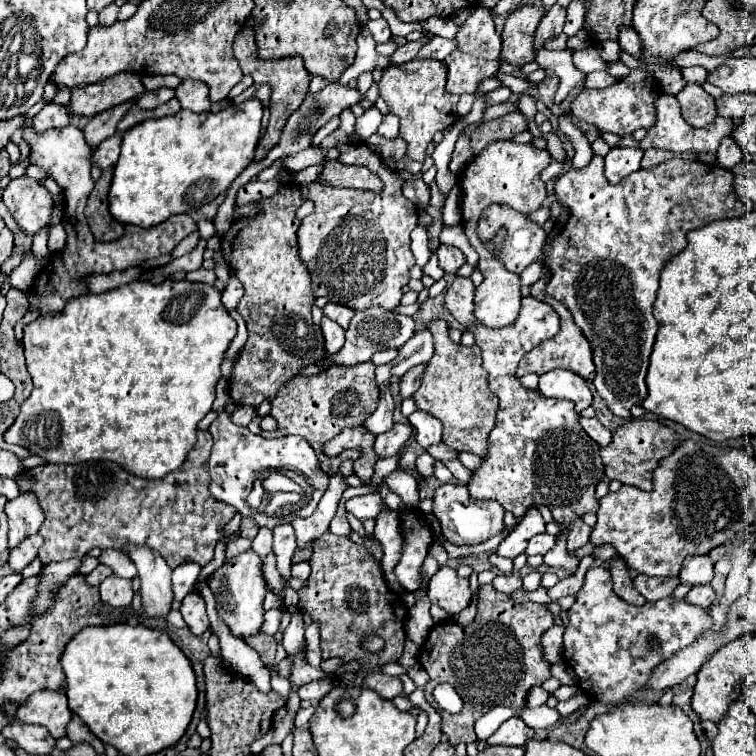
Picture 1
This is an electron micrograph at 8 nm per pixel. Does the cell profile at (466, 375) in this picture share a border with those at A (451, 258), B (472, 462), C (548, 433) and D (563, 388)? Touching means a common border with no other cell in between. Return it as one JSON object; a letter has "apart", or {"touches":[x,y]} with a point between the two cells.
{"A":"apart","B":{"touches":[472,453]},"C":{"touches":[492,393]},"D":"apart"}

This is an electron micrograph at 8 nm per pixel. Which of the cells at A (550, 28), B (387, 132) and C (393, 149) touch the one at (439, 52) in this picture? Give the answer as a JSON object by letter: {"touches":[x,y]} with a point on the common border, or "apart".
{"A":"apart","B":"apart","C":"apart"}

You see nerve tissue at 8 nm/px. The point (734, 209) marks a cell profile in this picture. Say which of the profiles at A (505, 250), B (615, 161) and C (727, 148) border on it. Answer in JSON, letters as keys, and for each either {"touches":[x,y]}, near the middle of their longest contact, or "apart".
{"A":{"touches":[543,250]},"B":{"touches":[620,180]},"C":{"touches":[723,167]}}

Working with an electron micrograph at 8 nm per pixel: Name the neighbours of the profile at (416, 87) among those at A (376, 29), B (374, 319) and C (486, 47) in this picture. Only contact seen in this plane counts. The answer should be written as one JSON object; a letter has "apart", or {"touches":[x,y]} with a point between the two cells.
{"A":"apart","B":"apart","C":{"touches":[445,81]}}

